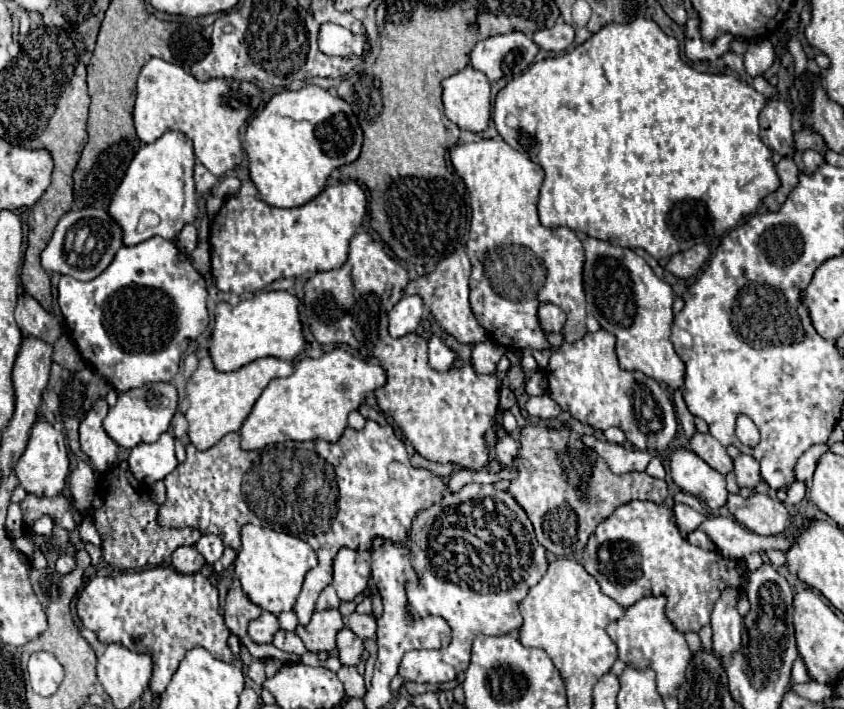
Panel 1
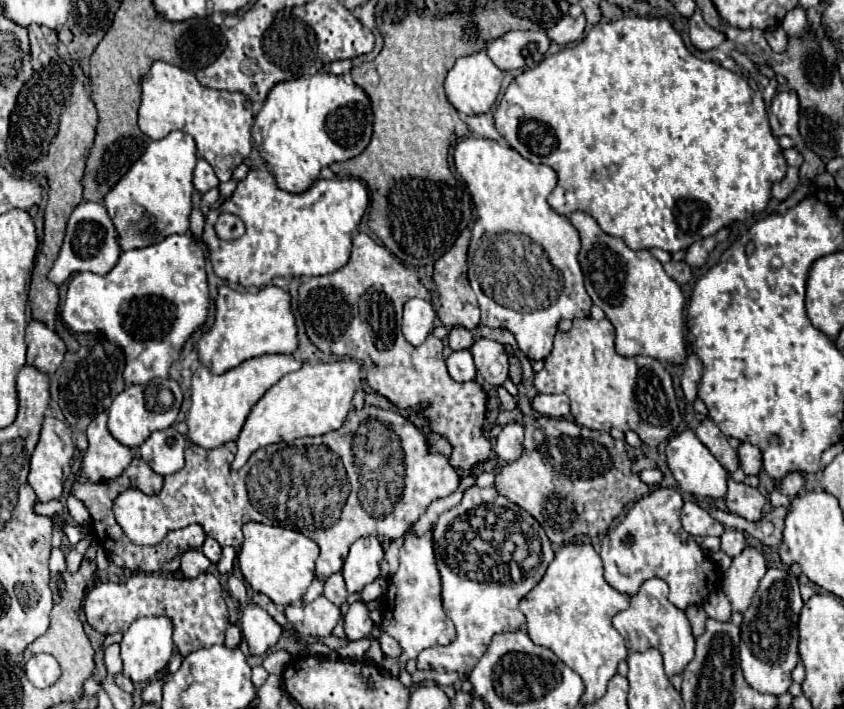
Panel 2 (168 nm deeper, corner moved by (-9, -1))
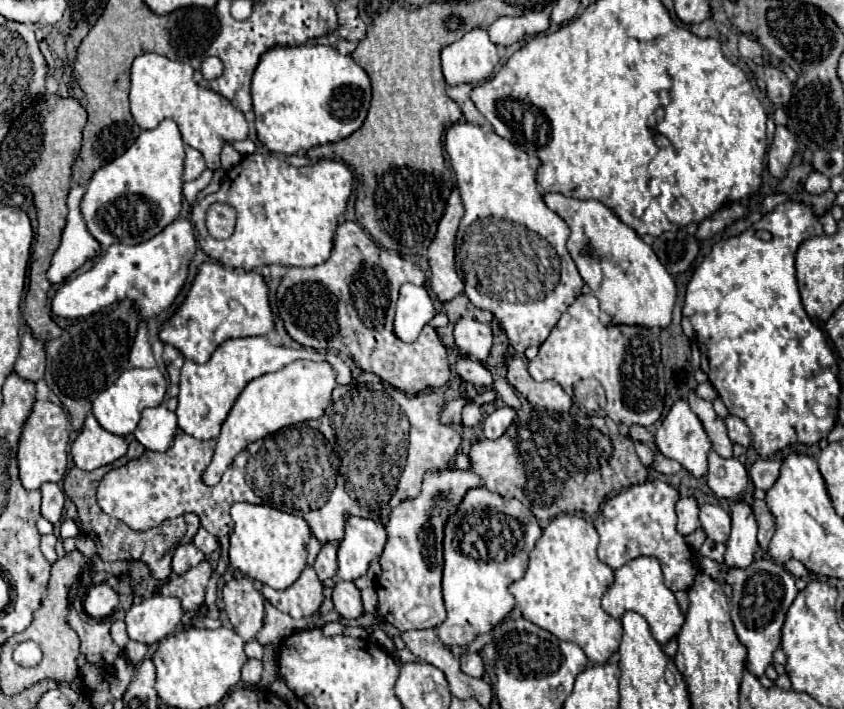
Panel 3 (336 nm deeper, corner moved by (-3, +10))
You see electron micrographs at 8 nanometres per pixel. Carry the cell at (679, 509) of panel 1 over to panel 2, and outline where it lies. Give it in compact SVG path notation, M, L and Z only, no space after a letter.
M689 501L683 505L683 511L681 511L681 521L683 521L683 529L689 533L689 535L701 535L701 537L707 537L707 535L721 535L725 531L725 527L721 523L717 523L707 511L703 511L697 503Z

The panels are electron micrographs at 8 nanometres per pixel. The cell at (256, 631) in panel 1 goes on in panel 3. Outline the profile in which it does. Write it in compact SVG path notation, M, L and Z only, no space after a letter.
M231 578L223 586L225 614L233 624L235 632L245 640L253 640L263 624L263 596L253 588L251 578Z

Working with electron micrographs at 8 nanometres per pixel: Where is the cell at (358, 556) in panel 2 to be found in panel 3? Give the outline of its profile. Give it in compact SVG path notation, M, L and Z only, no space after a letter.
M347 516L345 534L339 542L339 568L337 576L341 580L357 580L363 576L373 558L381 556L387 542L385 526L379 520Z

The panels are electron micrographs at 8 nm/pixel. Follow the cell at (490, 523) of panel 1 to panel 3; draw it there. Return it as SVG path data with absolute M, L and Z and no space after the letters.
M487 488L469 490L461 508L449 518L445 526L445 568L443 568L443 598L447 608L447 620L437 628L437 634L449 646L467 646L475 636L489 632L501 622L515 606L515 598L509 594L509 584L523 578L529 562L529 552L541 538L537 518L519 502L507 500L489 492Z

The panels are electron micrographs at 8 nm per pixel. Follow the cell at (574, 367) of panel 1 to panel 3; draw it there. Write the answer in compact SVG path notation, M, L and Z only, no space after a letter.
M581 294L541 344L539 354L529 360L529 374L539 382L559 382L569 396L573 396L573 384L581 378L597 378L607 396L605 416L625 426L651 426L661 418L665 406L665 378L657 336L657 328L603 326L599 322L599 300Z

